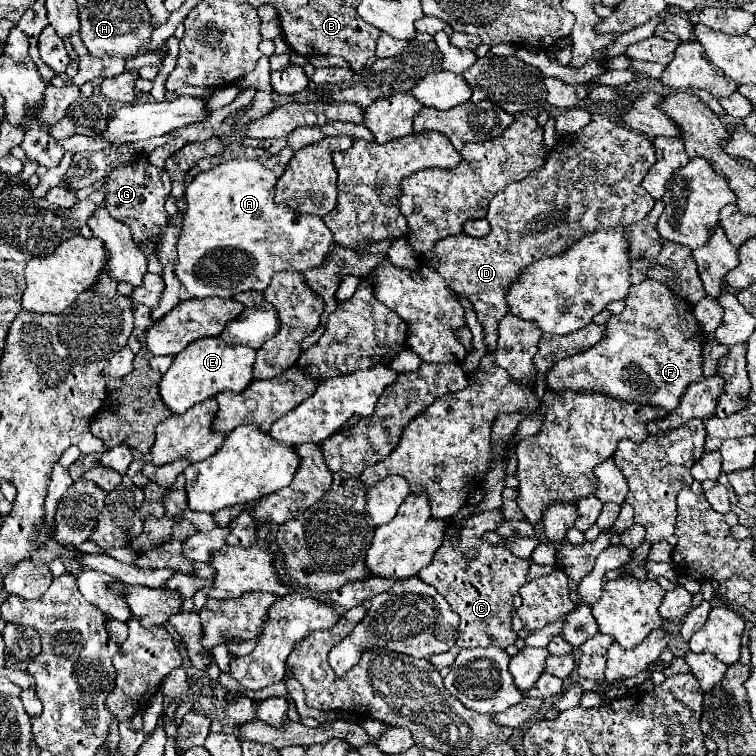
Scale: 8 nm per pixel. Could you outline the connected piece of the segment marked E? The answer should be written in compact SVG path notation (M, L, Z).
M202 337L192 341L182 353L178 353L170 365L170 369L162 375L160 395L164 405L172 413L184 413L188 407L206 401L222 391L242 393L252 381L252 363L256 351L246 345L226 343L218 337Z

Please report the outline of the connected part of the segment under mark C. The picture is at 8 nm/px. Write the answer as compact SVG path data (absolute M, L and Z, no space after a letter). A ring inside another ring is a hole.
M502 509L472 513L470 517L462 519L460 523L450 521L444 533L442 547L434 553L434 559L428 567L420 569L418 577L430 585L450 603L450 607L460 615L460 635L454 647L442 655L428 657L434 669L450 667L464 647L502 647L506 649L516 641L516 633L512 631L512 611L514 611L514 597L518 589L542 575L554 571L554 567L536 565L532 559L514 557L506 547L494 547L482 535L486 531L496 531L498 525L504 521ZM474 549L478 555L474 559L466 557L466 551Z

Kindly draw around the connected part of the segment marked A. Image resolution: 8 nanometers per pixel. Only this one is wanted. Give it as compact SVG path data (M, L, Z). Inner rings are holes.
M234 159L234 161L224 161L222 165L216 165L214 169L208 169L204 173L198 173L194 177L194 181L188 185L184 201L188 203L186 211L184 211L184 219L182 219L182 231L178 237L178 259L174 265L174 273L180 279L180 283L188 289L188 293L192 297L234 297L240 291L264 291L270 285L270 277L278 271L306 271L312 267L318 267L324 257L330 253L330 245L332 245L332 233L330 229L324 225L322 217L318 215L296 215L290 207L286 205L276 205L274 203L274 185L276 185L276 175L270 173L266 167L262 167L260 161L256 159Z

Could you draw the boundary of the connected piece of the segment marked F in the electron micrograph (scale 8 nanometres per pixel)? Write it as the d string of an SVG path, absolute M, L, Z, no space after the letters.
M646 279L630 287L626 309L610 317L604 337L594 347L548 369L546 391L606 393L622 403L662 407L672 413L680 405L686 387L704 379L704 343L706 333L692 317L692 305L678 301L666 285Z

